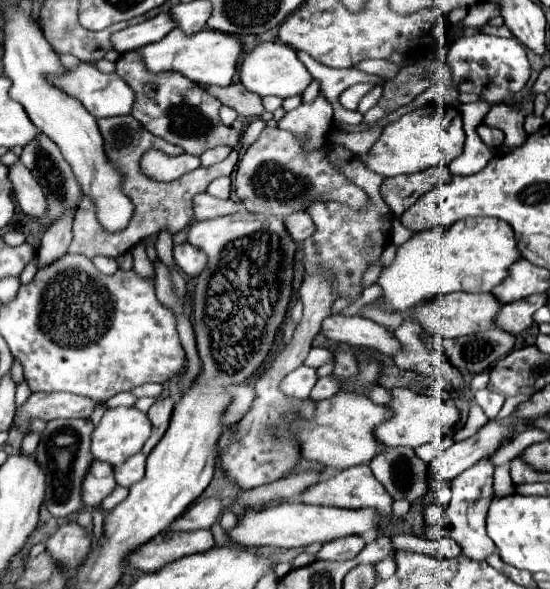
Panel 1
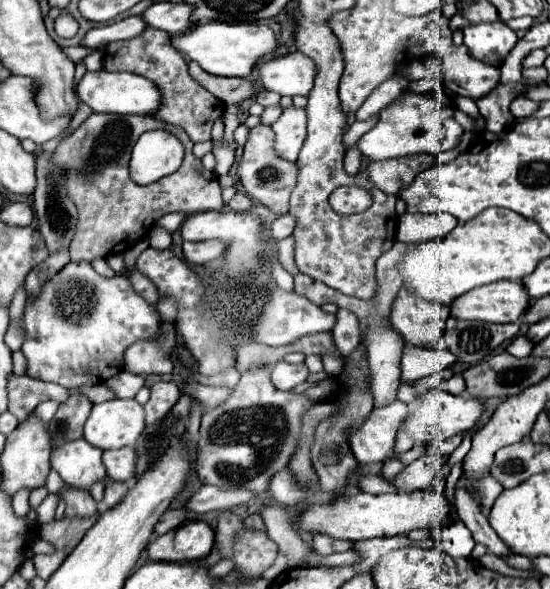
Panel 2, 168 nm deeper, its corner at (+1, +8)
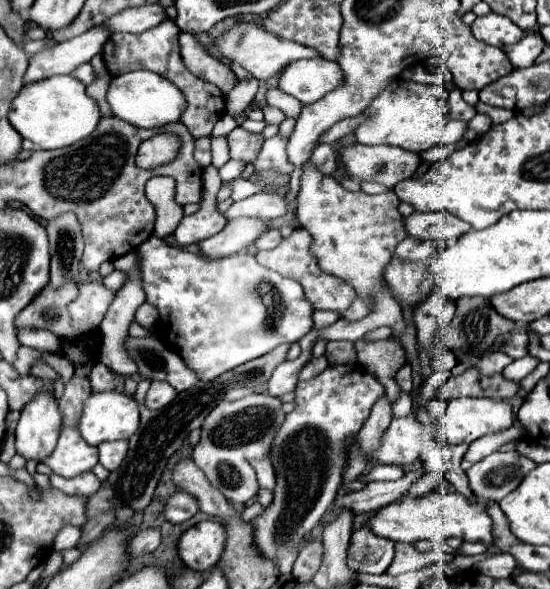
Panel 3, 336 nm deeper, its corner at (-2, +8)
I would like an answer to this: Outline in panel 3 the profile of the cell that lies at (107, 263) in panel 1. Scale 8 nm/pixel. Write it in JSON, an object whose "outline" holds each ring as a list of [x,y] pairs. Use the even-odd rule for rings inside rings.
{"outline":[[[114,270],[110,276],[106,276],[104,280],[104,286],[108,286],[112,292],[118,292],[124,284],[126,284],[126,274],[122,270]]]}

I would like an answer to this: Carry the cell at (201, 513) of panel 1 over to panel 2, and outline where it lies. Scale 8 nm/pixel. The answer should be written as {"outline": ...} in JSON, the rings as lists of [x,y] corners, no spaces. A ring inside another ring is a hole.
{"outline":[[[187,508],[167,510],[167,512],[161,516],[159,524],[155,526],[155,534],[165,534],[165,532],[169,532],[169,530],[181,526],[181,524],[187,520],[187,516],[189,516],[189,510],[187,510]]]}

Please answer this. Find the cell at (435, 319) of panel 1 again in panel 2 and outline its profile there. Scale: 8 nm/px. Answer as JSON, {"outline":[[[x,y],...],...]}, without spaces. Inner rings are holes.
{"outline":[[[501,280],[497,284],[473,288],[473,292],[465,292],[465,296],[453,300],[451,318],[507,324],[517,322],[527,306],[529,296],[521,282]]]}

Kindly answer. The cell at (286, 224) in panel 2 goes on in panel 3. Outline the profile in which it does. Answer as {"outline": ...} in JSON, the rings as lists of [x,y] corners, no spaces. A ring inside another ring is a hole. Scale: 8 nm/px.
{"outline":[[[270,228],[268,232],[264,232],[264,234],[254,242],[254,248],[256,248],[256,250],[272,250],[272,248],[276,248],[276,244],[280,244],[280,240],[282,240],[280,230]]]}

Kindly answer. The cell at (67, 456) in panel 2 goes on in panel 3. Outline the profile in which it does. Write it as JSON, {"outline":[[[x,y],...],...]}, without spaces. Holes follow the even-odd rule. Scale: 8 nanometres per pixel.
{"outline":[[[62,428],[58,444],[44,464],[64,478],[74,478],[98,464],[98,448],[86,444],[76,428]]]}

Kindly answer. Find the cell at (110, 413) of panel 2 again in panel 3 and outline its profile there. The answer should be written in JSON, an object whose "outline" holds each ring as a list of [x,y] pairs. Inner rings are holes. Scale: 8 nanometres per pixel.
{"outline":[[[104,390],[104,392],[92,392],[84,400],[82,416],[78,420],[78,430],[90,446],[98,446],[100,442],[106,440],[128,440],[136,432],[138,422],[140,422],[140,414],[134,398],[114,390]]]}

